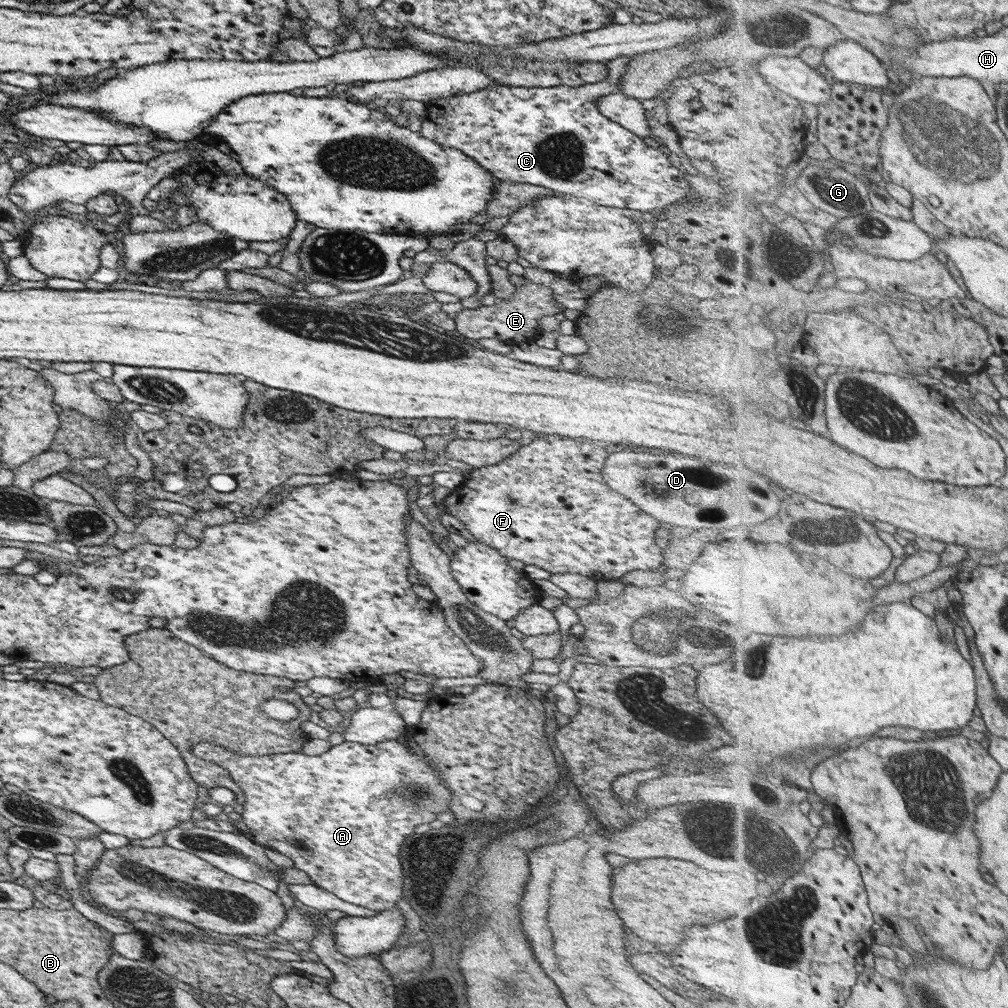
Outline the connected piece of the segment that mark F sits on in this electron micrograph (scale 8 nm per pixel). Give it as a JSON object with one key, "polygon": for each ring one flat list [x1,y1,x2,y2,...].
{"polygon":[[548,437,532,438,528,444,521,445,517,452,502,460,499,464,482,466,471,469,464,476,464,480,449,492,442,500,444,512,455,516,461,524,467,529,467,532,475,537,481,544,494,548,501,556,506,559,519,560,524,565,535,565,550,574,575,573,584,577,593,579,619,579,625,572,631,570,658,569,661,566,661,552,659,547,654,544,655,529,661,526,661,523,651,515,641,511,633,502,623,497,623,495,607,487,601,479,599,469,603,466,608,454,603,445,593,440,570,439,569,437,551,439]]}

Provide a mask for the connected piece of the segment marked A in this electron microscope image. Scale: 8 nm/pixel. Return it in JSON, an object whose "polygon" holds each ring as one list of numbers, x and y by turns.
{"polygon":[[397,740,379,741,377,744,357,744,342,741,331,746,320,756,305,756,300,752,269,756,237,756,221,746,201,742,191,747,193,757,213,762,225,769,245,796,241,808,241,822,248,828,243,835,251,842,275,851,277,832,279,842,287,840,299,844,309,856,289,856,293,865,305,872,310,882,334,894,337,898,374,911,394,908,401,899,403,867,400,864,400,846,404,836,415,826,435,820,439,812,448,811,450,794,439,782,436,770,410,748]]}

